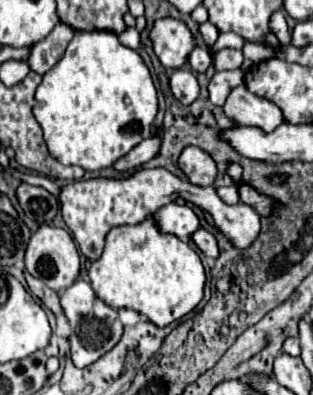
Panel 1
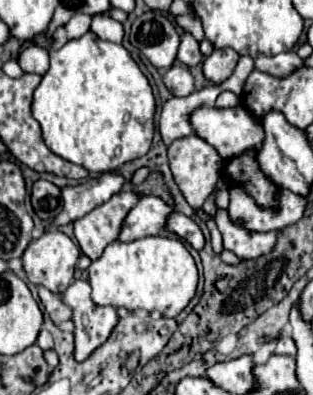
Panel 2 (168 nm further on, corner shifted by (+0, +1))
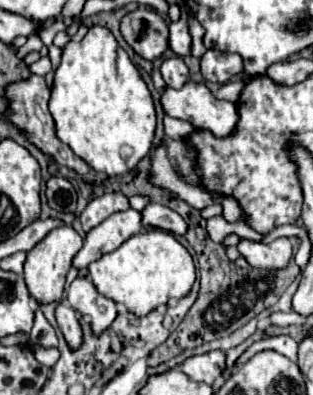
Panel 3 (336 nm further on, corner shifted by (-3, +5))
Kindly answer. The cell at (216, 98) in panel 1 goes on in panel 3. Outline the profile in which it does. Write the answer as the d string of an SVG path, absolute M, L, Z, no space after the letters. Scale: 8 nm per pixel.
M228 81L228 83L220 85L216 97L218 97L218 99L224 99L224 101L230 101L230 103L236 103L238 97L240 97L242 87L244 87L242 81Z

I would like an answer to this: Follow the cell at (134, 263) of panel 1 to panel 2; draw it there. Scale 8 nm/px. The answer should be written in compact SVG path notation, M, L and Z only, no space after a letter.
M143 237L131 243L121 243L113 241L105 247L103 255L91 263L87 269L91 275L91 299L97 305L111 305L115 309L125 307L129 311L135 309L145 309L145 311L159 311L163 317L177 317L187 303L193 299L195 289L197 289L197 267L189 251L179 239L169 239L169 237Z

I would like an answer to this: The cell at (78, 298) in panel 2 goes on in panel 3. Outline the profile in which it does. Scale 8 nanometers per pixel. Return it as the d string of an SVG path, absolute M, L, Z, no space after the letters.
M76 277L68 287L66 299L80 315L90 317L94 335L100 335L110 325L110 319L106 319L108 317L106 313L108 309L114 311L114 303L108 299L102 299L88 277Z

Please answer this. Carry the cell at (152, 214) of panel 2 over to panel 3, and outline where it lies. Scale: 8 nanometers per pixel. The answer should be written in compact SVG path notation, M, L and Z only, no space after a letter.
M126 209L120 213L110 215L102 225L94 227L86 239L80 253L74 257L74 267L84 269L104 253L110 253L118 249L126 239L140 233L144 229L142 225L142 211Z

